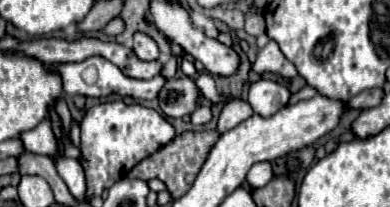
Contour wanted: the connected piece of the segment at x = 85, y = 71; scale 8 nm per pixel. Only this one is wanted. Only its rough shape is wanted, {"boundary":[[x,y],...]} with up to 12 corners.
{"boundary":[[103,56],[43,64],[65,94],[153,100],[167,82],[127,78]]}

